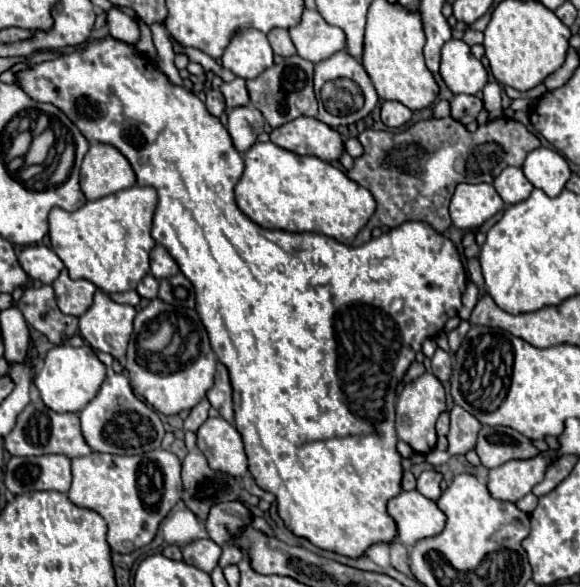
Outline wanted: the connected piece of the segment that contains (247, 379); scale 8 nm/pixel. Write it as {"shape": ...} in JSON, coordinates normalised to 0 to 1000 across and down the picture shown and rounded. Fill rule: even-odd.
{"shape":[[[183,58],[179,65],[169,65],[169,68],[152,72],[148,82],[141,82],[141,85],[128,85],[128,89],[121,89],[121,92],[97,95],[93,102],[69,106],[69,109],[55,112],[52,119],[34,119],[34,123],[28,123],[28,143],[31,143],[31,147],[34,147],[34,150],[38,150],[38,153],[41,153],[59,174],[83,174],[83,177],[93,177],[97,184],[103,184],[117,201],[124,201],[124,208],[138,218],[138,225],[148,232],[152,242],[179,242],[179,245],[190,245],[190,249],[203,252],[203,256],[217,266],[217,273],[224,276],[224,283],[231,286],[238,317],[262,317],[262,320],[269,320],[269,327],[272,327],[272,351],[269,351],[269,361],[266,361],[262,405],[266,405],[272,416],[279,416],[279,419],[297,433],[297,440],[307,446],[310,460],[314,460],[317,470],[331,480],[331,487],[334,487],[334,494],[338,494],[338,532],[341,532],[341,538],[345,538],[345,545],[348,545],[348,552],[352,552],[352,559],[355,559],[355,566],[359,566],[359,572],[362,572],[362,586],[366,586],[366,596],[369,596],[372,610],[393,627],[393,637],[397,637],[400,675],[403,675],[403,705],[407,705],[407,733],[417,739],[417,750],[421,750],[421,767],[424,767],[424,777],[428,777],[428,801],[434,801],[434,811],[438,811],[438,818],[441,818],[441,825],[445,825],[448,831],[455,831],[455,835],[462,835],[462,838],[469,838],[469,842],[476,845],[476,852],[479,852],[479,876],[483,876],[483,882],[493,889],[493,896],[497,896],[510,913],[524,913],[524,917],[531,917],[541,930],[559,934],[559,937],[583,940],[583,944],[600,947],[600,951],[617,951],[617,947],[624,947],[624,944],[631,940],[631,934],[641,930],[641,927],[648,927],[648,923],[676,923],[676,920],[683,917],[683,889],[669,879],[669,872],[666,872],[666,855],[669,855],[672,848],[686,845],[690,835],[693,835],[693,831],[690,831],[690,818],[693,818],[693,794],[690,794],[690,787],[693,787],[693,780],[690,780],[690,773],[686,773],[686,767],[683,767],[683,750],[686,750],[686,743],[683,743],[683,733],[679,733],[679,705],[683,705],[683,702],[679,702],[679,678],[683,678],[683,658],[686,658],[686,651],[690,651],[690,641],[697,641],[697,630],[703,627],[703,620],[714,617],[714,606],[717,606],[717,600],[728,593],[728,583],[731,583],[734,576],[748,576],[755,566],[762,566],[762,559],[766,559],[766,552],[769,552],[769,535],[772,535],[776,542],[779,542],[779,538],[790,538],[790,528],[797,525],[793,508],[797,508],[797,497],[800,497],[800,491],[803,491],[803,460],[800,460],[800,453],[797,453],[797,446],[793,446],[793,436],[790,436],[790,426],[783,422],[783,416],[779,416],[772,405],[766,405],[762,399],[755,399],[752,392],[745,392],[745,388],[741,388],[738,382],[731,382],[731,378],[700,378],[700,382],[693,382],[693,385],[686,385],[686,388],[679,388],[679,392],[659,399],[655,405],[645,405],[645,409],[638,409],[638,412],[631,412],[631,416],[624,416],[624,419],[617,419],[617,422],[610,422],[610,419],[597,419],[597,416],[586,416],[586,412],[579,412],[576,405],[566,405],[566,402],[555,402],[555,399],[538,399],[538,395],[510,399],[510,395],[462,392],[462,388],[445,385],[445,382],[434,378],[428,368],[421,368],[421,365],[414,361],[414,354],[407,351],[407,344],[403,344],[403,317],[407,317],[407,310],[410,310],[414,300],[417,300],[421,276],[417,276],[417,266],[407,259],[407,252],[403,252],[403,245],[400,245],[400,235],[397,235],[393,221],[383,215],[379,201],[366,198],[366,194],[355,187],[352,174],[348,174],[334,157],[321,153],[317,147],[303,147],[303,143],[297,143],[297,140],[290,136],[290,129],[286,129],[286,126],[283,126],[283,123],[279,123],[279,119],[276,119],[259,99],[252,99],[245,89],[238,89],[238,82],[234,82],[231,75],[207,72],[207,68],[193,65],[190,58]]]}

